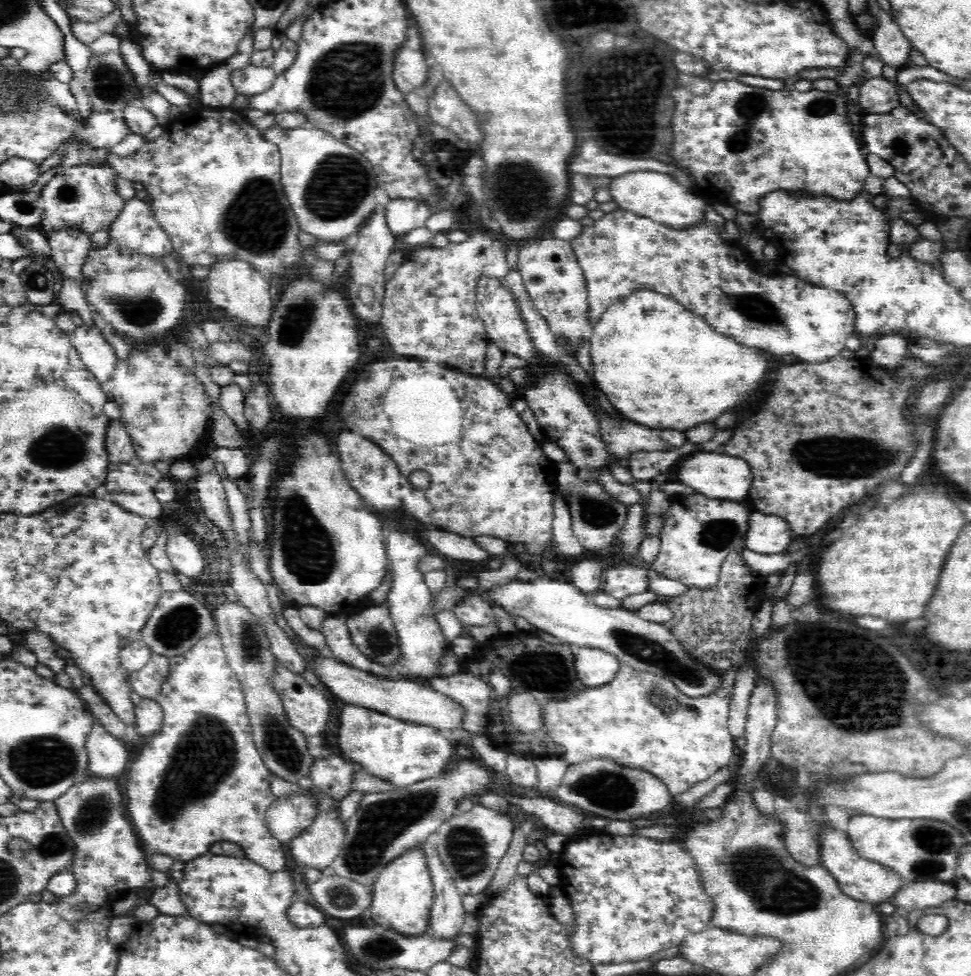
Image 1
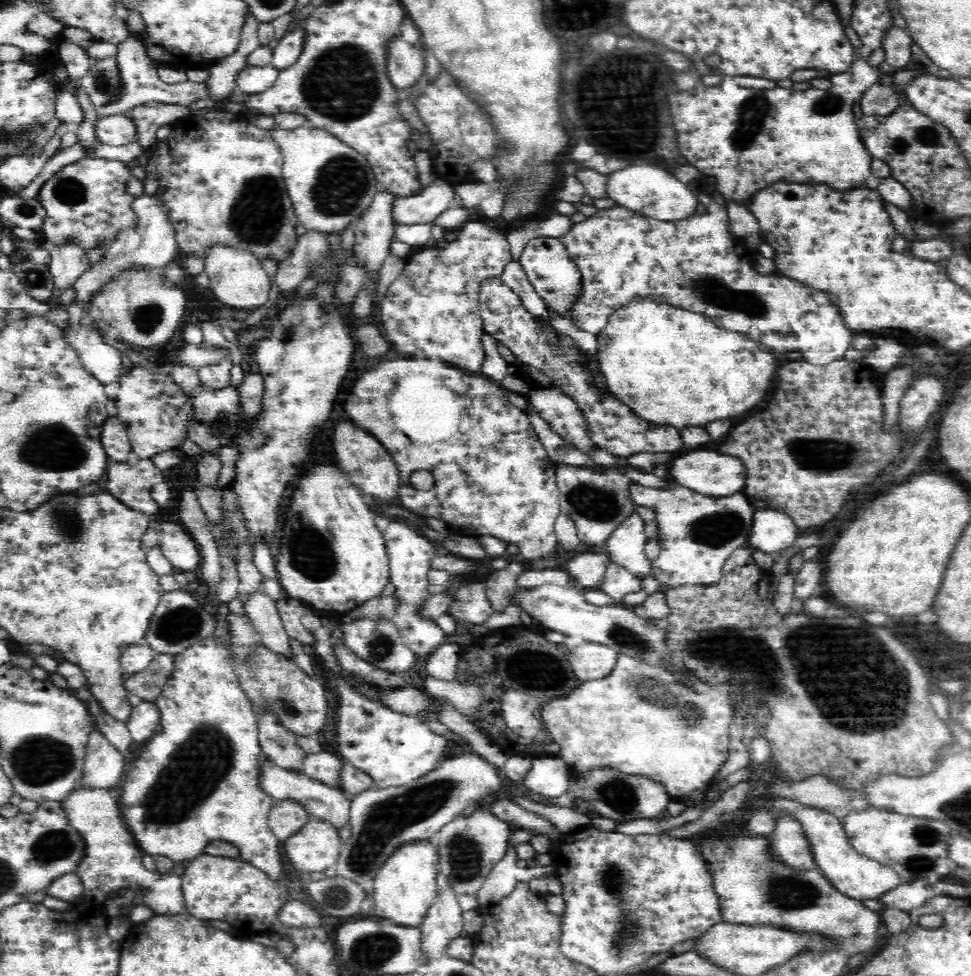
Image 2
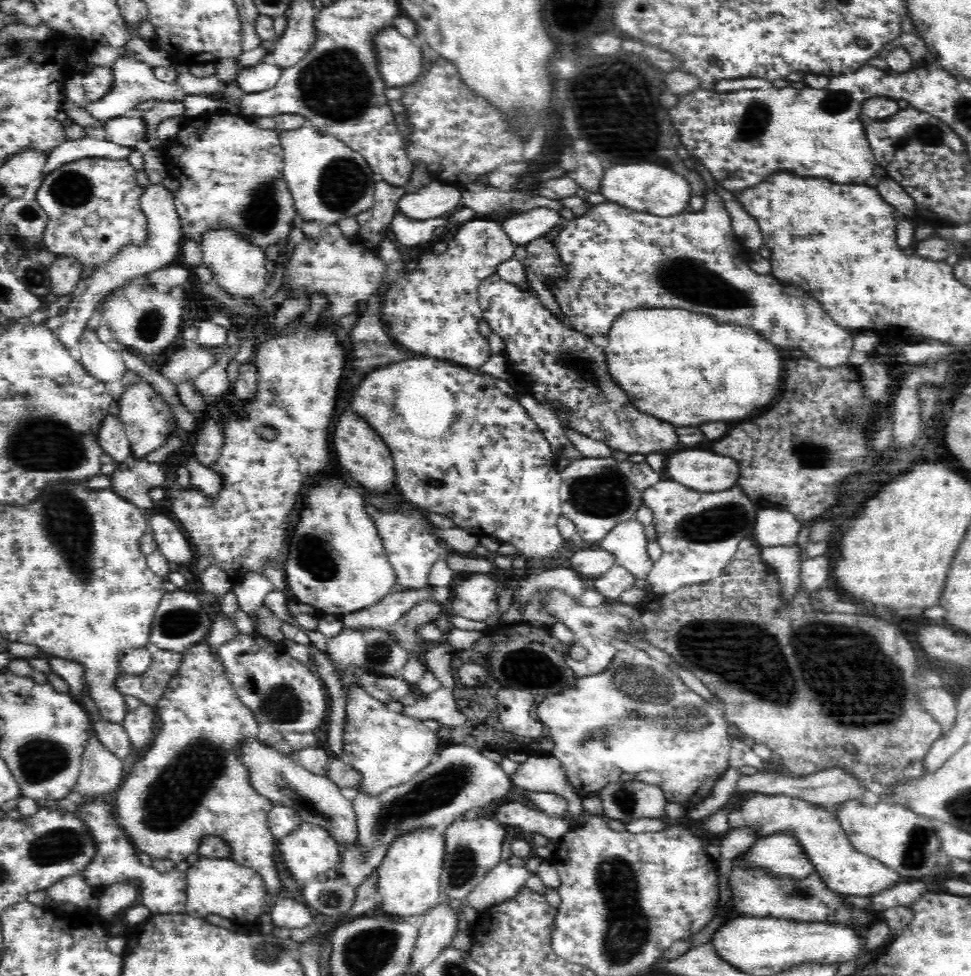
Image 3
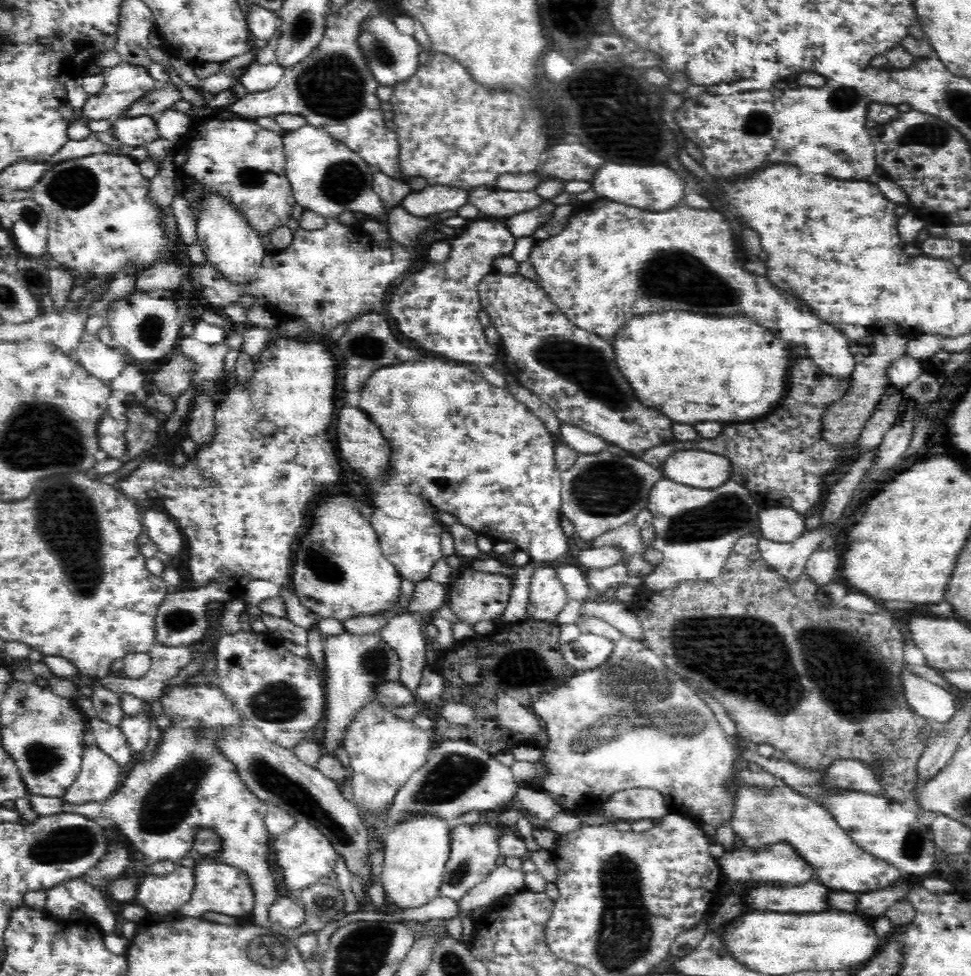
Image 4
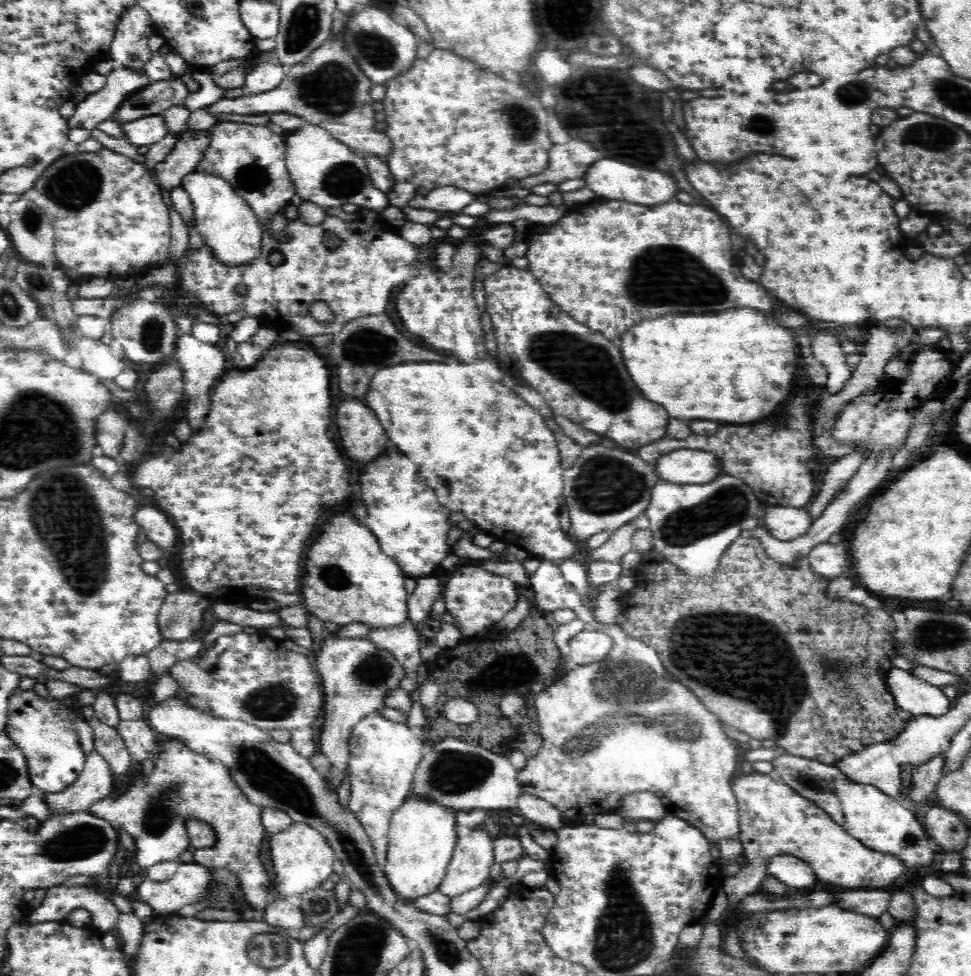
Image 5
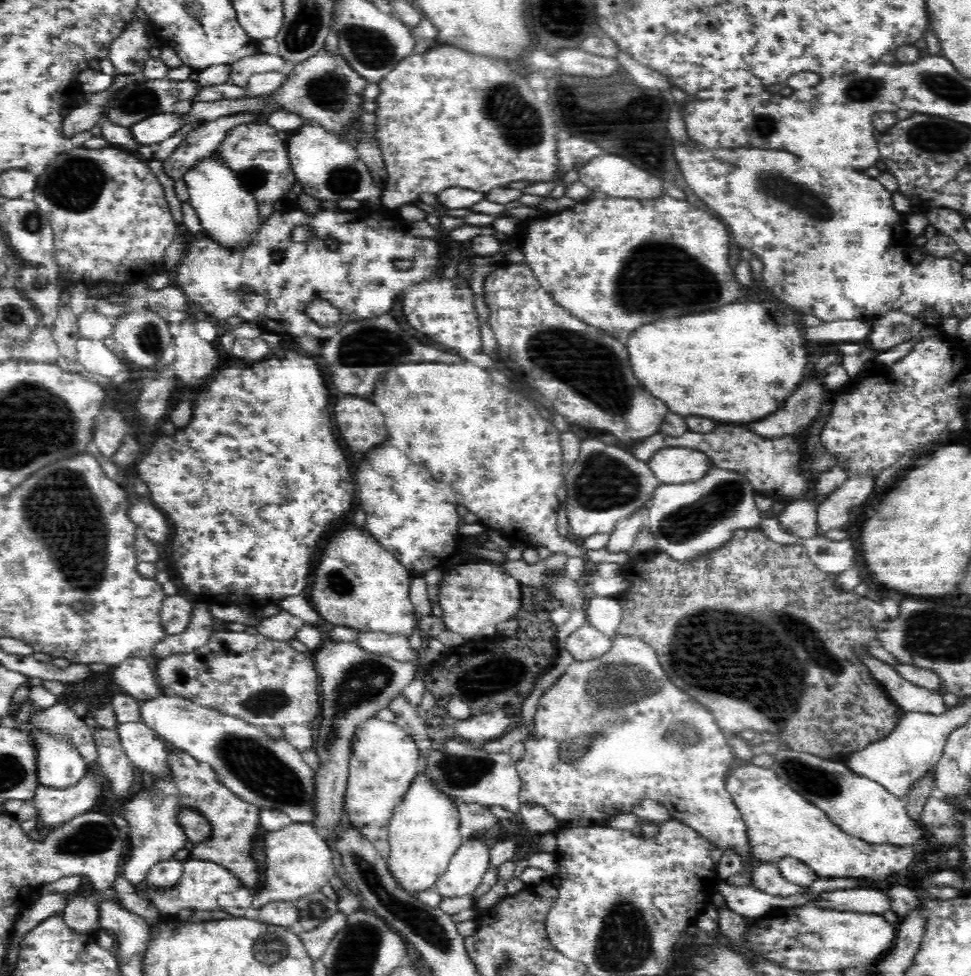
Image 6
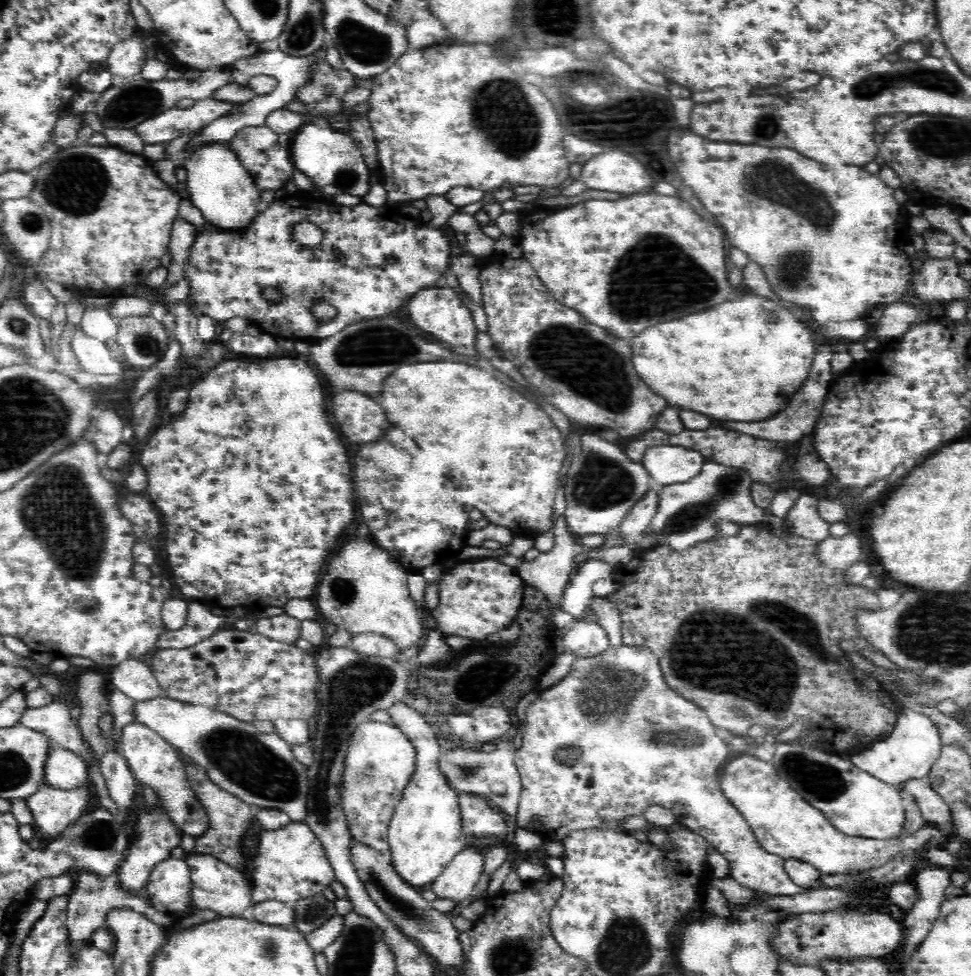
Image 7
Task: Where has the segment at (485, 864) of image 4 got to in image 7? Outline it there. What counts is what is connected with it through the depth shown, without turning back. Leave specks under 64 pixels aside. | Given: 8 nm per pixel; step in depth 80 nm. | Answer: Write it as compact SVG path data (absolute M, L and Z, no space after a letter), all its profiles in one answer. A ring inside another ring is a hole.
M460 850L444 867L435 882L431 883L430 888L440 898L462 902L472 896L472 890L482 876L483 864L484 856L478 850Z

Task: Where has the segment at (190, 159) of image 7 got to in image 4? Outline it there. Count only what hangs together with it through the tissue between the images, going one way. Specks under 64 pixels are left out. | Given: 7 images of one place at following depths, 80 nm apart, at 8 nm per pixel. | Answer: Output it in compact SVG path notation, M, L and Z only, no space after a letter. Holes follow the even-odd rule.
M208 195L203 200L203 215L200 215L197 224L197 242L202 247L208 262L212 267L224 275L230 283L248 283L255 282L255 276L263 264L266 244L262 243L260 235L248 226L248 221L240 211L232 211L228 203L224 203L224 197Z

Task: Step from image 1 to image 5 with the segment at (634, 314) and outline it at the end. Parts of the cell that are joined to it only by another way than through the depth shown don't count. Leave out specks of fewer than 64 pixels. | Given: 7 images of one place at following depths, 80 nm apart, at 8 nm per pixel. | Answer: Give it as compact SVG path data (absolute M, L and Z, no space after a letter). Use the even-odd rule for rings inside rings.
M736 308L734 310L726 310L726 312L716 312L716 314L668 314L662 318L654 318L654 320L637 321L627 332L620 336L619 342L622 342L622 354L624 354L624 364L628 366L625 370L632 376L632 380L636 382L636 386L640 388L640 392L652 400L662 404L670 416L674 418L686 418L686 420L722 420L722 422L750 422L750 420L758 420L766 414L770 414L772 410L776 410L776 406L788 398L788 392L792 392L793 377L796 376L796 364L799 363L798 343L793 338L792 333L785 331L784 328L778 327L777 322L772 318L765 318L758 310L750 308ZM756 374L760 374L764 378L764 382L760 386L756 386Z

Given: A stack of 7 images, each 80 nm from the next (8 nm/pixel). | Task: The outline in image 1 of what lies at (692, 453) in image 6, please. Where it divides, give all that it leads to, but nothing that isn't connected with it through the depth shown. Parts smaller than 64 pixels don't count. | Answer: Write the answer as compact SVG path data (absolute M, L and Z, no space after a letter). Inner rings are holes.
M717 450L699 451L698 454L694 454L682 462L678 478L682 485L685 484L707 497L743 501L746 500L748 491L751 490L753 469L747 460L739 456L730 456Z

